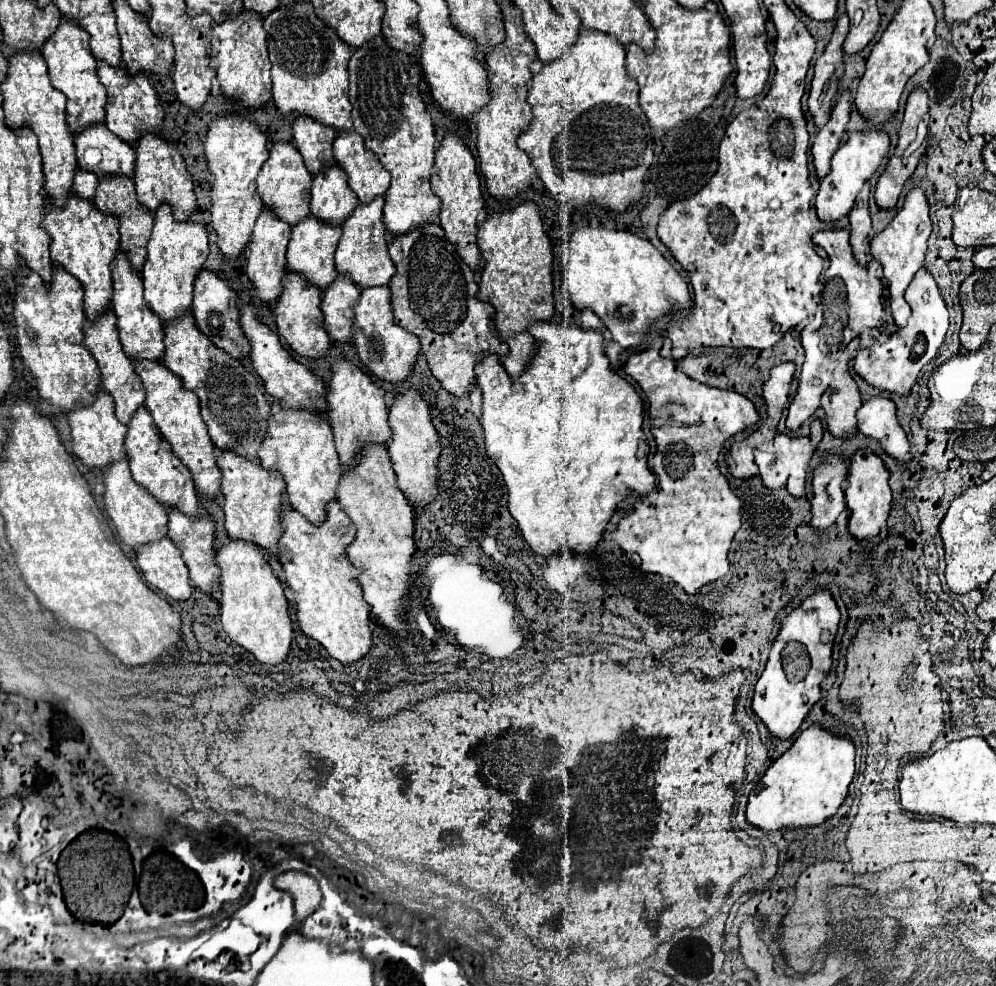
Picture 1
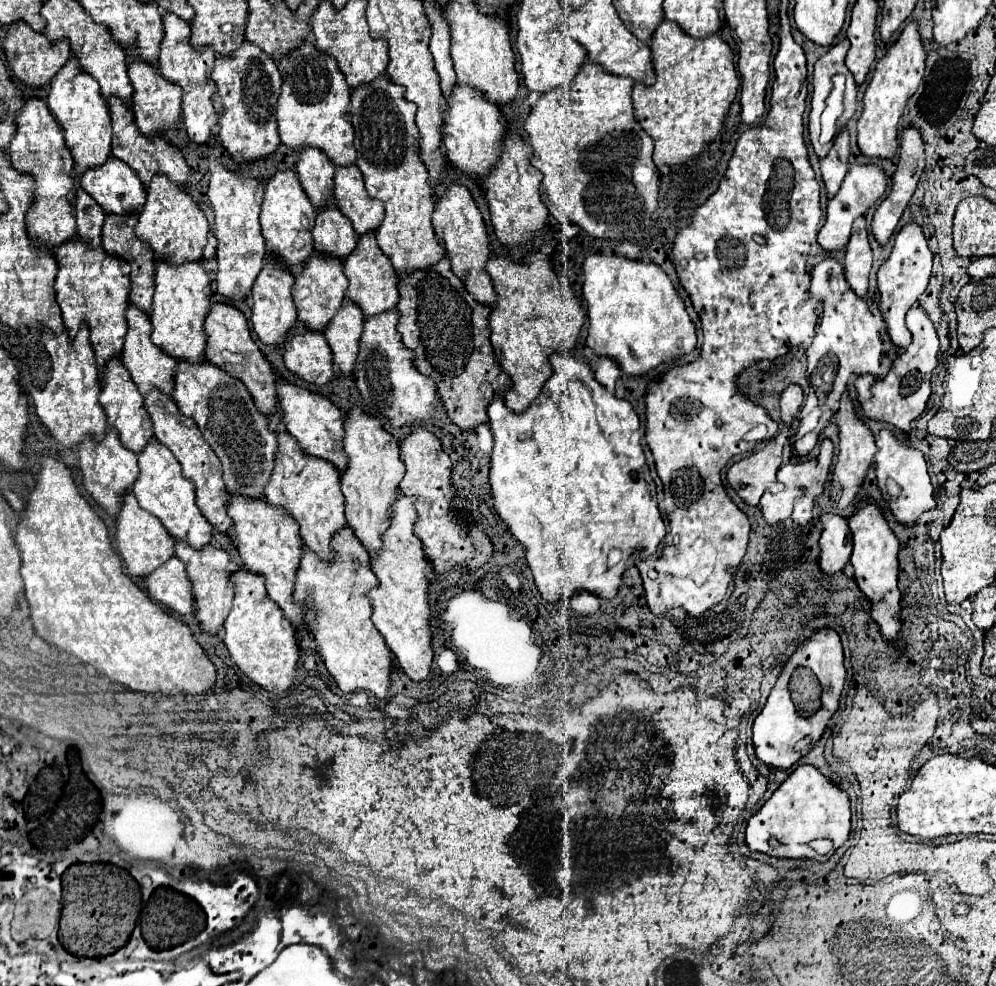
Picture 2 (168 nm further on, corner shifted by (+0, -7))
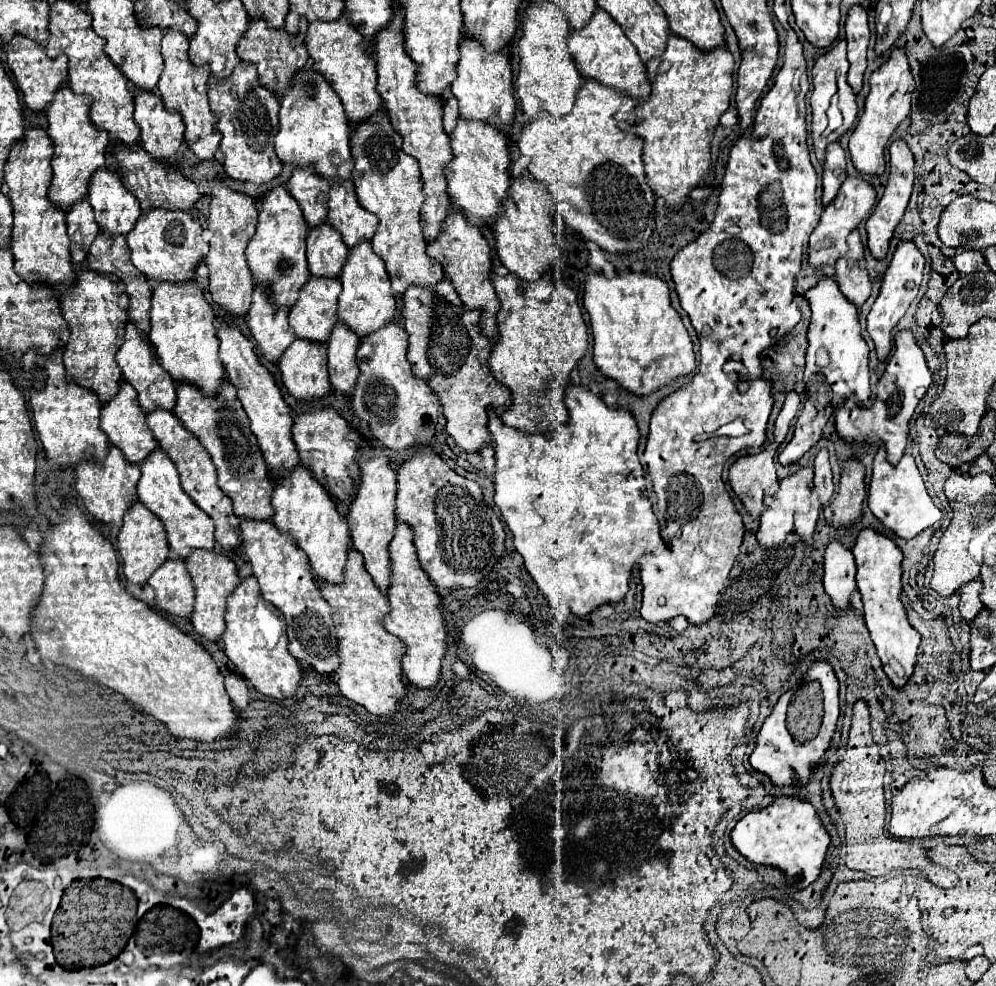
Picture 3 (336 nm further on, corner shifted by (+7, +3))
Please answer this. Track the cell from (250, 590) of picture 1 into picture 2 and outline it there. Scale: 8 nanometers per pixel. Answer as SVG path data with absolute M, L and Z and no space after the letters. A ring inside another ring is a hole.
M252 572L232 574L236 588L232 610L224 622L224 644L230 652L232 662L258 686L268 692L286 692L296 676L298 644L296 632L290 620L282 616L282 610L266 596L264 580Z

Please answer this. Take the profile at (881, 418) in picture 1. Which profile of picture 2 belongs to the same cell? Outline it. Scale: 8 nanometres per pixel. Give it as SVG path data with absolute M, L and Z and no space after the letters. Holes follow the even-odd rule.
M882 430L880 436L876 438L876 446L878 446L878 452L876 452L876 478L878 478L878 488L880 492L886 492L886 482L888 480L894 480L900 484L902 488L902 494L896 502L890 504L890 512L894 514L896 522L912 528L918 524L920 516L928 510L934 510L936 508L936 502L934 502L934 486L930 484L930 476L928 476L928 466L926 466L926 460L922 456L920 450L916 448L910 448L910 446L902 446L894 434L890 430Z

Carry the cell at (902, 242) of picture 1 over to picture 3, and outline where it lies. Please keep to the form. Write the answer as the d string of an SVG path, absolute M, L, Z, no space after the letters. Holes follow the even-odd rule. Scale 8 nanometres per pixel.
M899 240L895 254L893 254L893 260L883 274L883 284L881 284L879 296L877 296L873 308L867 316L867 332L877 346L877 356L881 362L893 350L893 328L897 326L897 322L901 320L901 316L909 308L911 300L917 296L917 290L921 286L921 276L923 276L923 264L925 264L925 258L919 252L919 248L915 246L915 242L913 240Z

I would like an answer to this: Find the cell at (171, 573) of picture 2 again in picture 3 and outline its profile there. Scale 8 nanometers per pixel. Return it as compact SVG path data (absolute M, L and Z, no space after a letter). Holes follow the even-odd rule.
M165 560L149 578L155 590L155 606L173 616L191 616L193 612L193 582L183 560Z

